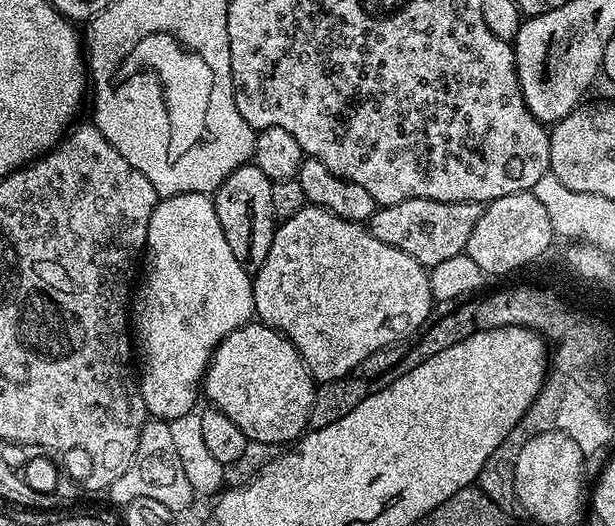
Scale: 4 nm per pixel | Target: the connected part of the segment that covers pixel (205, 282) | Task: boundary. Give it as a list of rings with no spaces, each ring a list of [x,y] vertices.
[[[176,194],[170,198],[161,198],[158,201],[155,212],[151,212],[151,224],[147,224],[147,240],[145,241],[145,252],[143,255],[143,274],[145,270],[145,279],[140,279],[139,285],[135,290],[135,297],[131,302],[131,326],[135,331],[135,338],[141,341],[141,346],[145,351],[140,351],[139,354],[139,385],[141,388],[141,395],[143,396],[143,404],[145,405],[146,415],[152,416],[154,419],[161,419],[164,422],[173,422],[177,417],[181,417],[184,414],[194,413],[195,405],[197,402],[197,394],[199,398],[199,391],[203,386],[203,379],[205,376],[205,370],[209,366],[209,359],[213,357],[213,352],[216,350],[217,345],[220,344],[231,332],[235,332],[241,326],[244,326],[246,322],[250,321],[254,317],[255,311],[253,309],[253,280],[250,271],[247,271],[241,267],[239,260],[235,260],[235,252],[231,252],[231,244],[227,244],[227,236],[223,236],[223,228],[219,228],[219,216],[215,216],[215,204],[212,197],[207,194]]]

